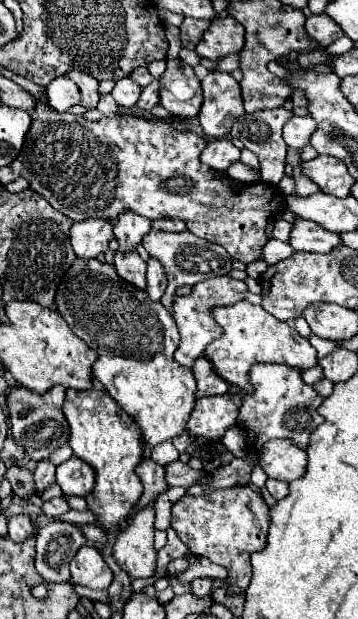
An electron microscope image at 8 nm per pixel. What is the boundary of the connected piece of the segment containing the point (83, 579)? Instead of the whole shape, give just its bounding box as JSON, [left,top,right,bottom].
[70,545,114,589]

